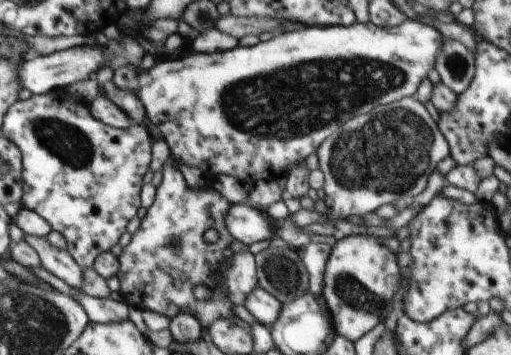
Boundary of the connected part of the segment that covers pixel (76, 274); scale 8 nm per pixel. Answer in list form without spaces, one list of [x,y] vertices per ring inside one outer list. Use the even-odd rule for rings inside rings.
[[[33,234],[25,236],[25,241],[36,249],[41,260],[41,265],[66,284],[80,290],[82,286],[82,268],[67,249],[61,249],[50,244],[46,237]]]

